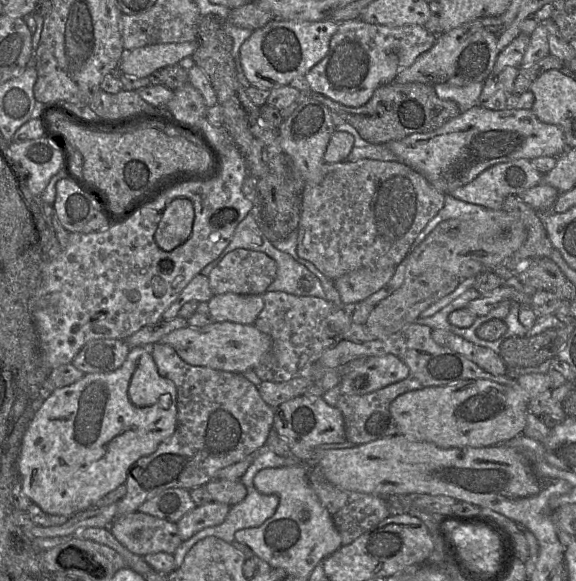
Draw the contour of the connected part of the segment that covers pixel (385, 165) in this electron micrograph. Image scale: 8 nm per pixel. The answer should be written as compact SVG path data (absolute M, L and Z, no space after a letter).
M360 159L324 163L322 181L316 185L305 184L301 195L297 254L331 280L360 268L396 267L411 251L418 234L444 204L445 194L402 162Z

